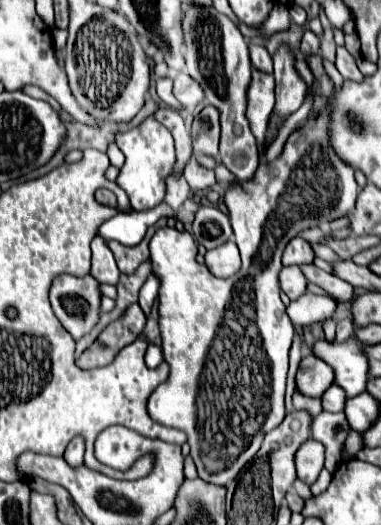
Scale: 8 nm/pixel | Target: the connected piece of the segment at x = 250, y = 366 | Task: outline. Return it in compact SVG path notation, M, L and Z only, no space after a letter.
M314 55L308 59L310 63L310 69L314 73L316 79L320 79L320 89L316 91L316 97L314 97L314 111L312 115L308 117L308 121L296 129L286 145L284 145L284 151L282 155L272 161L270 165L266 163L260 163L256 175L252 181L244 181L236 187L230 187L224 195L224 203L228 205L228 211L230 211L230 223L232 223L232 229L234 229L234 235L236 235L236 245L240 247L240 255L242 255L242 269L230 277L230 279L219 279L213 276L205 265L200 265L194 257L198 255L198 247L196 247L196 241L191 233L188 233L186 229L178 231L176 227L162 227L154 233L152 241L150 241L150 261L152 261L152 271L160 277L160 305L158 305L158 313L160 313L160 331L162 331L162 351L164 351L164 359L168 361L170 365L170 377L158 387L152 391L152 395L148 397L148 415L164 425L164 427L174 427L174 429L180 429L188 435L188 445L190 445L190 457L194 459L196 463L196 469L198 469L198 477L206 483L214 483L214 485L226 485L228 481L232 481L234 477L238 477L238 473L242 471L242 467L254 459L254 455L258 453L260 445L262 445L262 439L264 435L274 427L274 423L278 425L282 419L284 419L284 391L286 391L286 373L288 373L288 351L290 351L290 345L292 345L292 337L294 337L294 325L286 313L286 305L282 303L280 299L280 283L278 283L278 273L282 269L282 251L284 247L288 245L288 241L292 237L298 237L300 231L308 229L308 227L328 227L328 223L332 219L338 219L338 217L344 217L348 215L352 209L354 209L354 203L356 203L356 197L358 197L358 185L354 181L354 169L346 167L346 163L342 163L334 151L330 151L330 143L328 143L328 115L322 111L328 95L332 93L332 83L328 79L328 75L324 73L324 67L322 67L322 57L320 55Z

